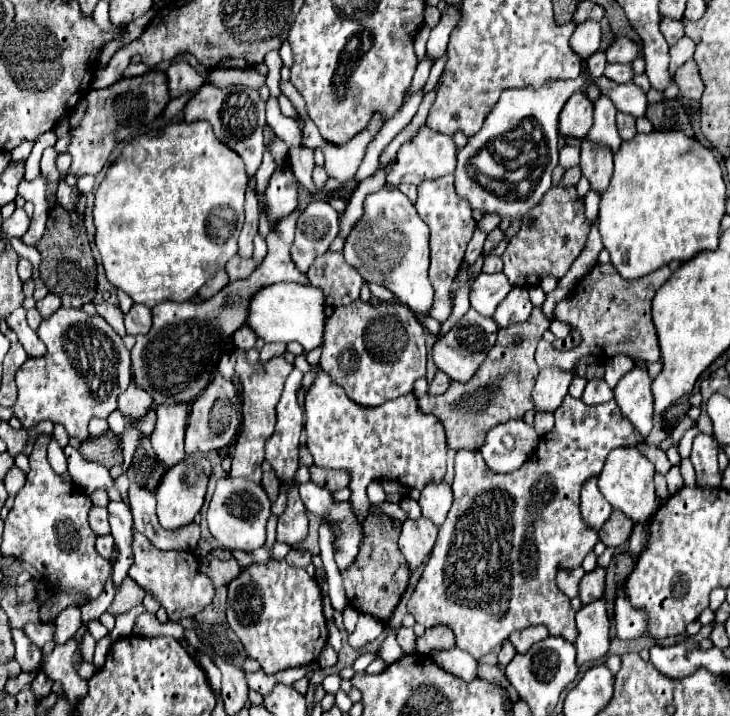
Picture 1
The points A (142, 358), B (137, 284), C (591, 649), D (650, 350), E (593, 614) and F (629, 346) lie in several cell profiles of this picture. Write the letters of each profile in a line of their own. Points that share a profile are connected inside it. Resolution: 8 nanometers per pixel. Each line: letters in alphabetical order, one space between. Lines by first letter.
A
B
C E
D F

